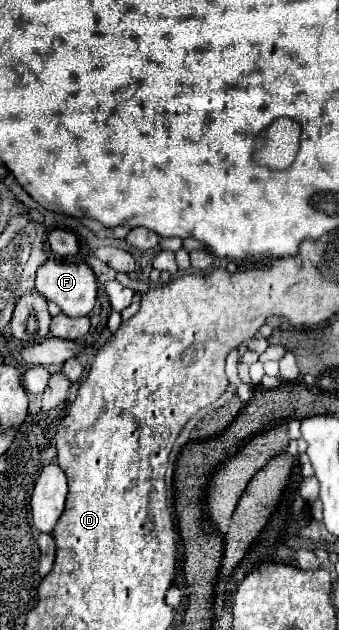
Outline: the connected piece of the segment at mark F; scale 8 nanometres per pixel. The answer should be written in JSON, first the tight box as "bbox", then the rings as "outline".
{"bbox":[36,260,98,316],"outline":[[[46,260],[36,272],[36,290],[44,294],[46,300],[56,302],[66,316],[88,316],[94,308],[98,296],[98,284],[92,268],[86,262],[66,262],[66,260]]]}

